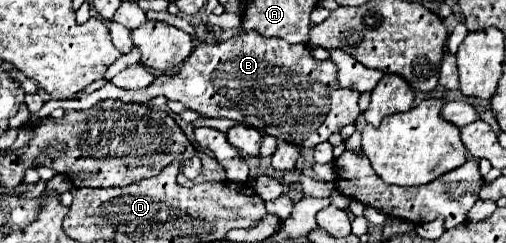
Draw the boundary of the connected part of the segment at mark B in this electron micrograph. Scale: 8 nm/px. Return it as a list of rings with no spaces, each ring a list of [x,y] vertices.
[[[239,32],[219,44],[197,44],[177,76],[159,76],[153,86],[137,92],[121,92],[107,82],[91,94],[79,94],[67,100],[51,98],[39,112],[30,114],[27,125],[50,116],[55,108],[89,110],[107,98],[125,104],[145,104],[155,96],[179,100],[185,108],[205,118],[229,118],[259,128],[265,134],[303,148],[315,148],[327,142],[331,134],[341,132],[343,126],[353,124],[361,114],[357,104],[359,92],[349,92],[337,84],[337,66],[331,60],[321,62],[311,58],[307,46],[301,44],[295,46],[281,38],[263,38],[257,32]]]

